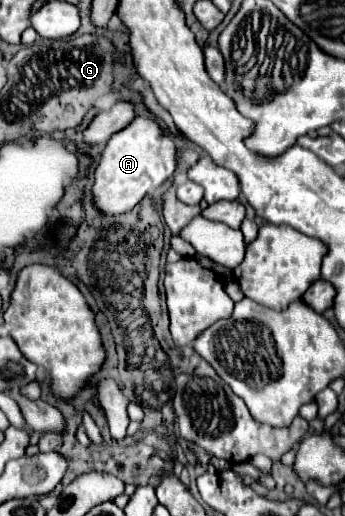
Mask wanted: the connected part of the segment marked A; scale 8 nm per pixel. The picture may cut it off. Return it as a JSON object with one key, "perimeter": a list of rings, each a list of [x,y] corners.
{"perimeter":[[[134,118],[124,130],[116,132],[100,154],[100,162],[94,170],[92,202],[104,216],[120,216],[130,212],[148,188],[158,188],[166,178],[174,174],[176,168],[176,146],[168,134],[164,134],[156,120]]]}

